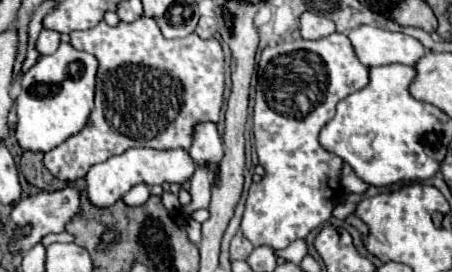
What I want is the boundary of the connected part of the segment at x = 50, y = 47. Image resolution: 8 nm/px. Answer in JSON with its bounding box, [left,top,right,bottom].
[37,29,61,55]

